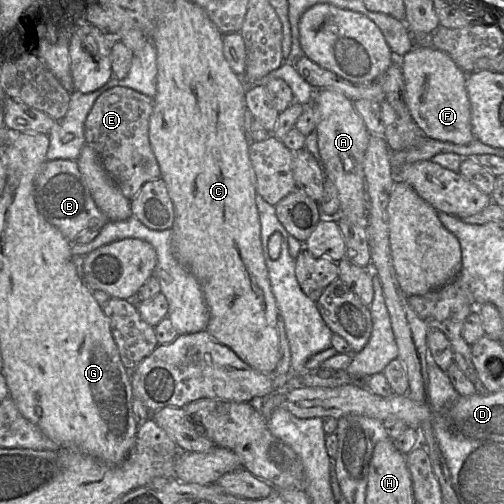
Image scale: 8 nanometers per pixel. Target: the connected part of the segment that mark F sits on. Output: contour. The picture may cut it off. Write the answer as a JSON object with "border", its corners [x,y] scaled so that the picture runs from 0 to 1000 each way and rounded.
{"border":[[[819,91],[794,115],[806,204],[819,240],[857,276],[925,288],[942,274],[937,264],[933,200],[925,181],[925,145],[881,101],[861,93]]]}

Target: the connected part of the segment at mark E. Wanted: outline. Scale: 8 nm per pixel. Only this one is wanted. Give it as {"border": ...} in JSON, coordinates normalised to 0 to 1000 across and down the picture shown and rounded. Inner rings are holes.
{"border":[[[222,173],[190,196],[169,240],[171,286],[190,300],[212,343],[256,397],[286,363],[317,351],[317,331],[296,282],[304,208],[296,190],[250,173]]]}

